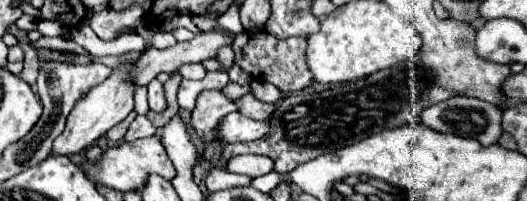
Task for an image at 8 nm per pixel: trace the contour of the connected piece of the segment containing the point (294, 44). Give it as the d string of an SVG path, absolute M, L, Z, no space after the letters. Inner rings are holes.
M253 31L253 33L243 33L235 39L233 43L235 51L235 63L253 75L253 79L263 79L273 83L283 91L283 95L301 91L303 87L311 85L313 77L307 71L305 65L305 37L291 37L291 39L275 39L273 35L265 31Z

